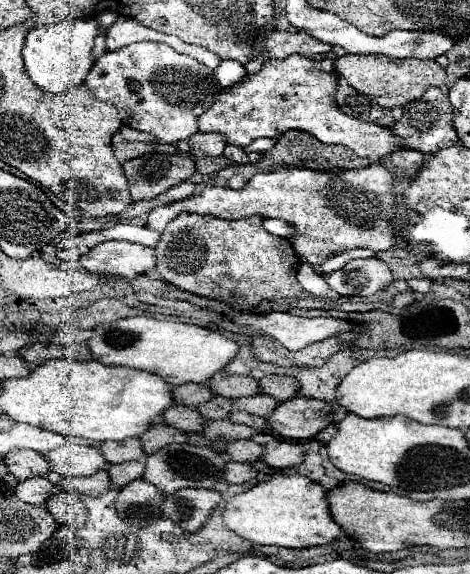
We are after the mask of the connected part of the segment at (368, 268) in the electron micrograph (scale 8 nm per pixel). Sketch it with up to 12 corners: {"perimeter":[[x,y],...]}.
{"perimeter":[[380,258],[354,260],[326,276],[342,296],[386,290],[392,270]]}

